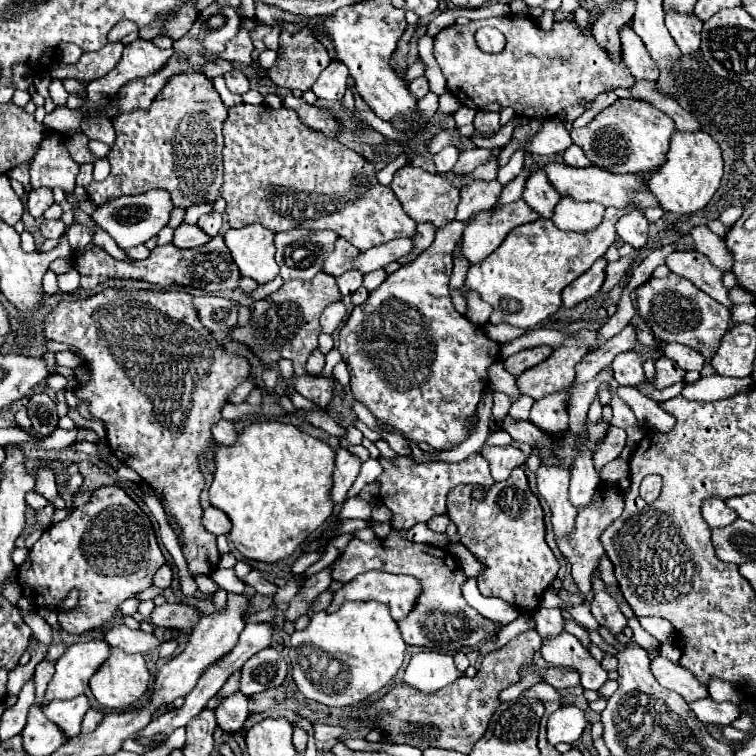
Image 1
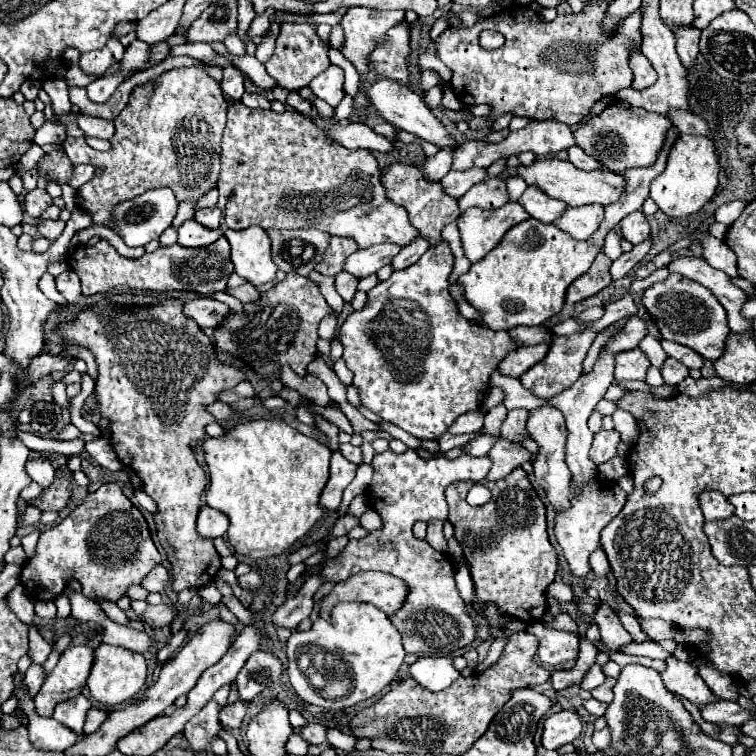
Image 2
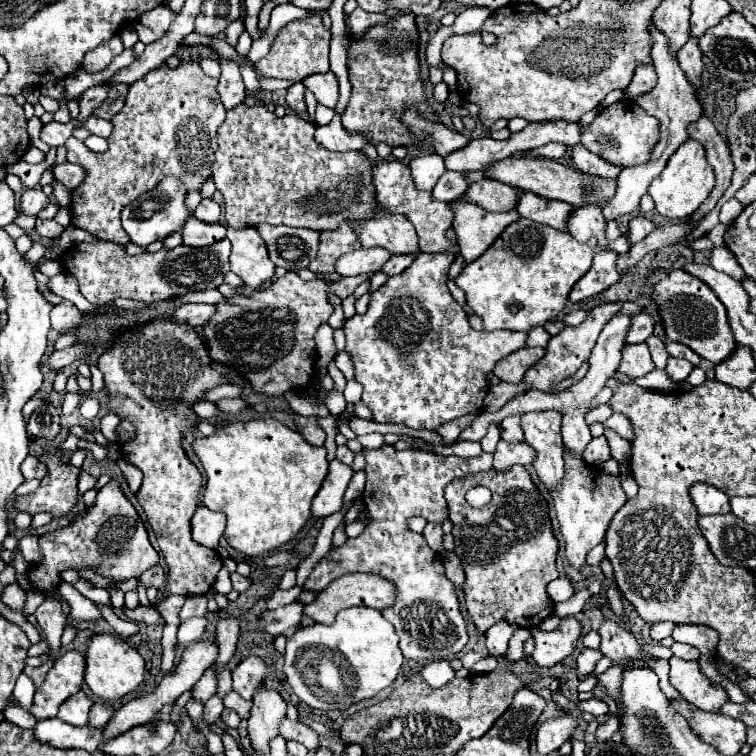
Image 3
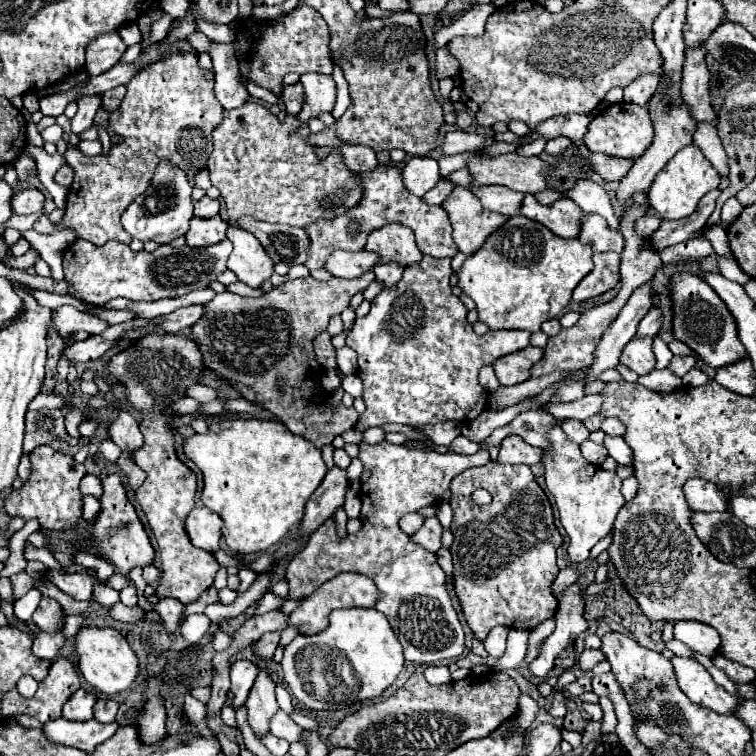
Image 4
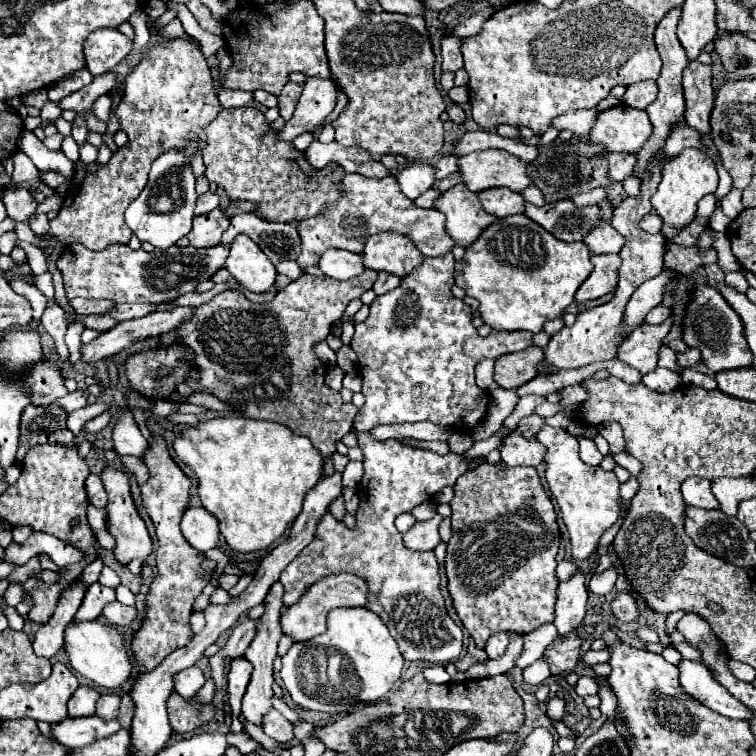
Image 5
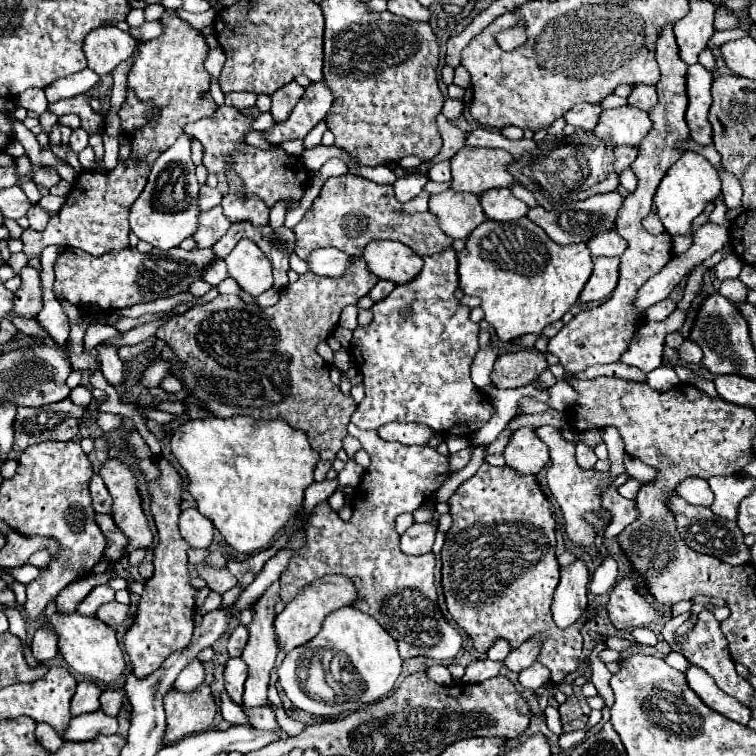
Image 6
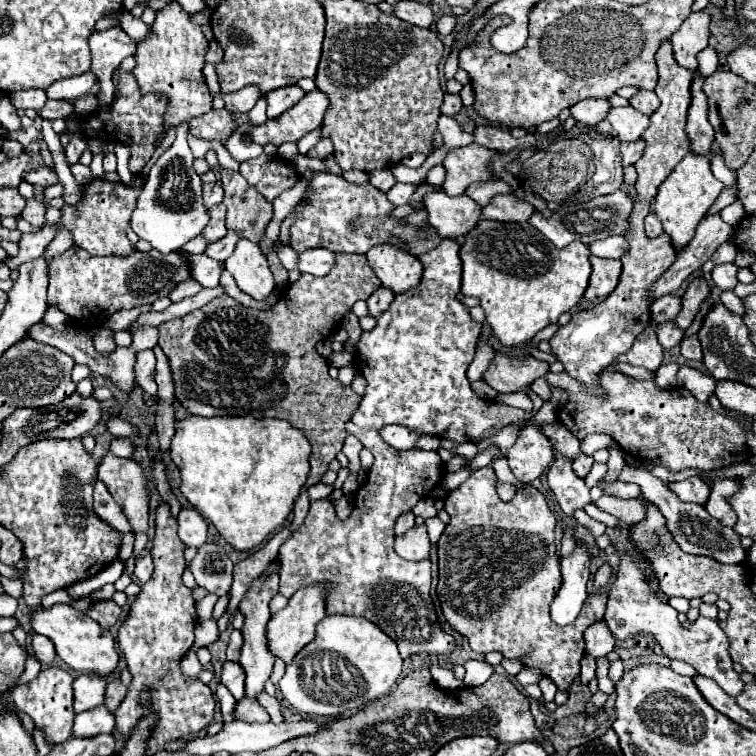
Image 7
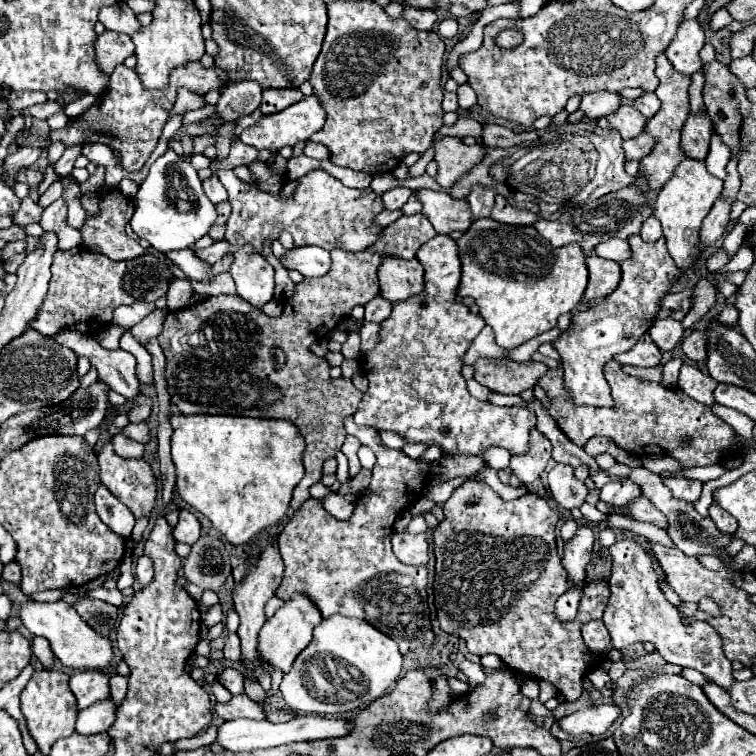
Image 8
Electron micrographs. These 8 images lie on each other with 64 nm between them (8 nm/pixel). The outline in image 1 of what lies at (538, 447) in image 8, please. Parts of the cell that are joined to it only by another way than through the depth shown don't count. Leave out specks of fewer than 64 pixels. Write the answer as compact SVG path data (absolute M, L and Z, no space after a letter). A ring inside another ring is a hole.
M492 446L492 448L484 448L480 452L488 462L490 462L490 468L492 468L492 478L496 482L502 482L510 476L510 472L518 466L522 466L526 462L526 454L516 448L516 446Z

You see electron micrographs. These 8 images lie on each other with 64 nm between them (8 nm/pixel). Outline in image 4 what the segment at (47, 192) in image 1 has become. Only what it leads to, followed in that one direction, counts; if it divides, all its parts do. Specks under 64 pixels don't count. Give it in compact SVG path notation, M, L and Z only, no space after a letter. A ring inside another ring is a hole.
M38 188L18 190L10 200L12 214L18 214L18 216L34 214L34 212L42 210L42 204L44 204L44 194Z

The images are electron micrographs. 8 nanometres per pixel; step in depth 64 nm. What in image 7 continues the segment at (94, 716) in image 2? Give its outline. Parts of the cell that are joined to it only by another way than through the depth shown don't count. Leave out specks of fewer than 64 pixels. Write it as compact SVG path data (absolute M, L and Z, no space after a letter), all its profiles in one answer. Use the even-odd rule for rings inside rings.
M120 680L108 682L108 688L106 688L106 708L110 712L114 712L120 706L120 702L124 700L124 696L126 696L126 686Z

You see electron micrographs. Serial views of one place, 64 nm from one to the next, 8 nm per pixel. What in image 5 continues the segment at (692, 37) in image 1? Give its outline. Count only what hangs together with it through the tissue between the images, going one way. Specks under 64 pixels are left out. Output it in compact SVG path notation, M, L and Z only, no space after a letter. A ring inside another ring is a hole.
M694 60L684 70L684 98L686 98L686 124L700 136L710 134L710 112L714 106L714 88L710 66Z

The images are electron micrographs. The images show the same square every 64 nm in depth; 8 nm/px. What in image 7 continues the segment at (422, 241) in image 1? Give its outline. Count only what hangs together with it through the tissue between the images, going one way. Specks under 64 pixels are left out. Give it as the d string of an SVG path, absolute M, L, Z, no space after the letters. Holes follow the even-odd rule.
M378 288L378 290L368 298L368 316L378 318L380 314L384 314L384 312L390 308L392 300L394 300L394 296L392 296L392 292L390 292L388 288Z

